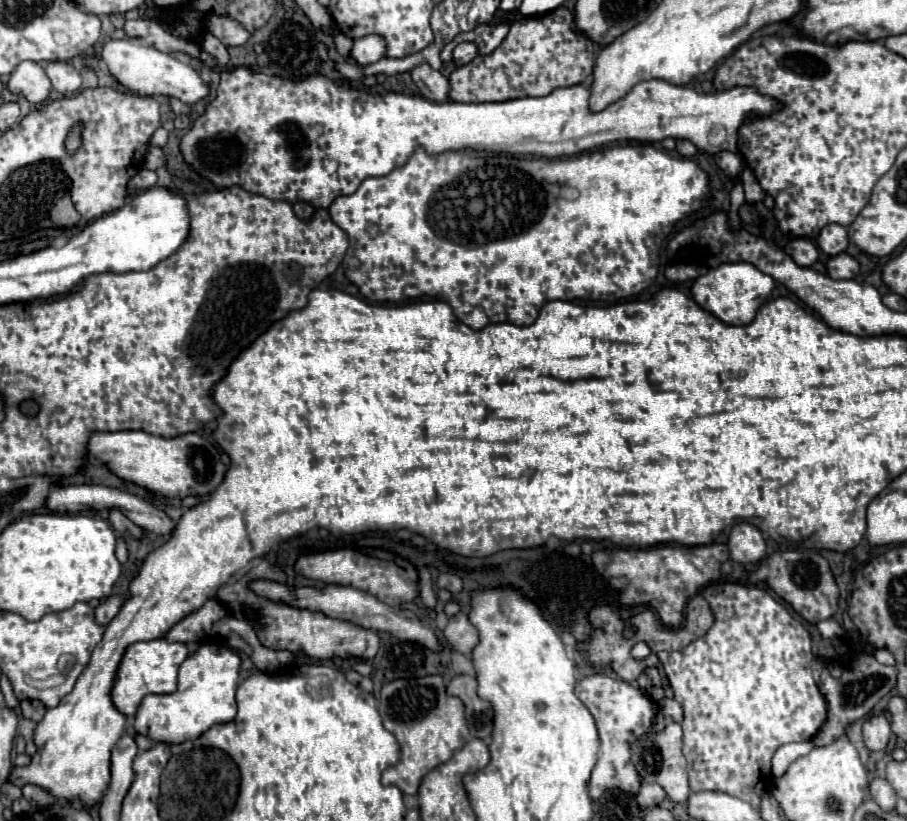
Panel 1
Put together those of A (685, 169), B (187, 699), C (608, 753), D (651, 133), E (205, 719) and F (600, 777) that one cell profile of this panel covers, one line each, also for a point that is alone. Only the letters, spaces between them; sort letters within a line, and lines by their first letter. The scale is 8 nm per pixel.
A
B E
C F
D

